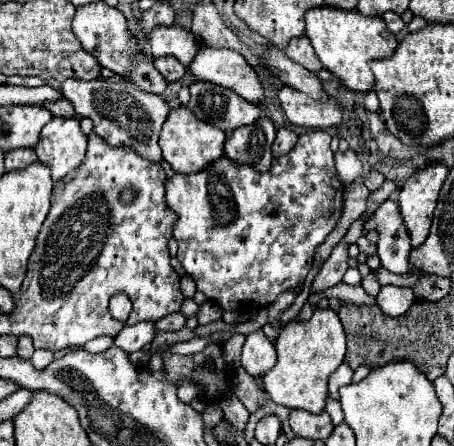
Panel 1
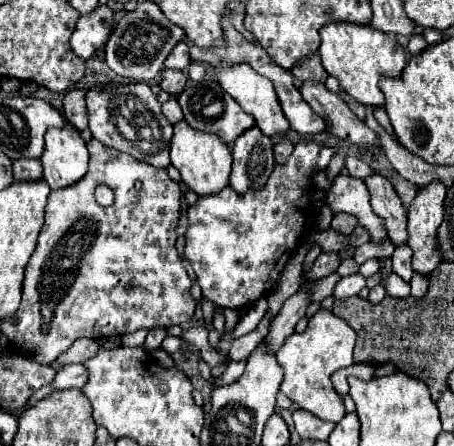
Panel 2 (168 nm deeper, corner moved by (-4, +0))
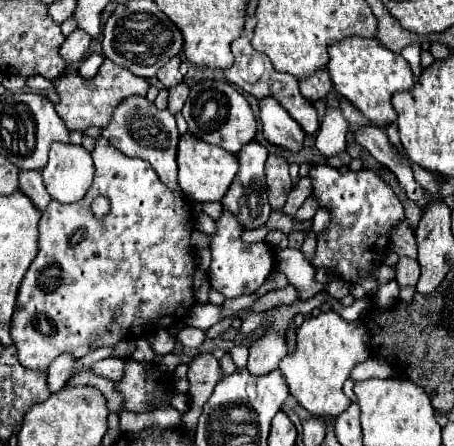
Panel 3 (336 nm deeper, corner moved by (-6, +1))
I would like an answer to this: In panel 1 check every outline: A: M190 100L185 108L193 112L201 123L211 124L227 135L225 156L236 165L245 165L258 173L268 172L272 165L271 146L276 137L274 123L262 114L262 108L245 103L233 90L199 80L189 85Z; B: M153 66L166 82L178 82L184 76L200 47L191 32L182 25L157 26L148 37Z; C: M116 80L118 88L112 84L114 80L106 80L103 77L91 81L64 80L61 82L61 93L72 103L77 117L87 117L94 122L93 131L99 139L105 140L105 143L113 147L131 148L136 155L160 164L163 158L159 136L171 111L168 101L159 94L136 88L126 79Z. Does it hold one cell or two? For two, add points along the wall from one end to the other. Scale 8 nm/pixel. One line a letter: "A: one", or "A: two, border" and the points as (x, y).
A: two, border (261, 115), (250, 123), (226, 134)
B: two, border (153, 59), (159, 56), (172, 55), (186, 67)
C: one

